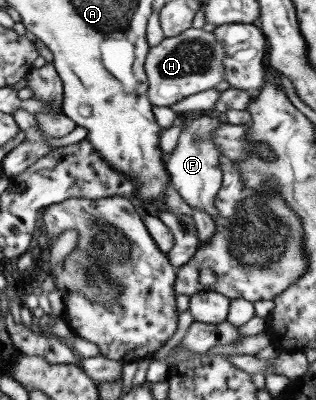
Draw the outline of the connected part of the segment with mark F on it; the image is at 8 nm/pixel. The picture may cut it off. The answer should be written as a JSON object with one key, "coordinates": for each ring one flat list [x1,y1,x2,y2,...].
{"coordinates":[[201,112,192,114,182,114,176,119,176,123,181,126,176,146,169,158,164,163,169,183,179,193,179,197,193,209,209,215,211,220,215,219,219,212,213,204,213,199,219,191,222,180,221,169,219,169,219,156,221,153,213,147,211,143,211,132,219,126,221,117,212,112]]}

